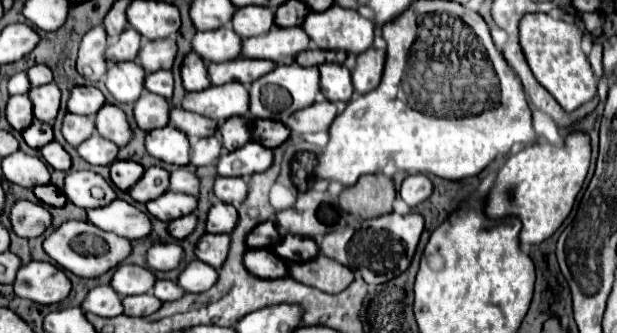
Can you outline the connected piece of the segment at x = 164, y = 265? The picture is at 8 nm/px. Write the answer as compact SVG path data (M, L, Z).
M154 243L146 253L146 263L156 271L170 271L178 267L182 249L176 243Z

